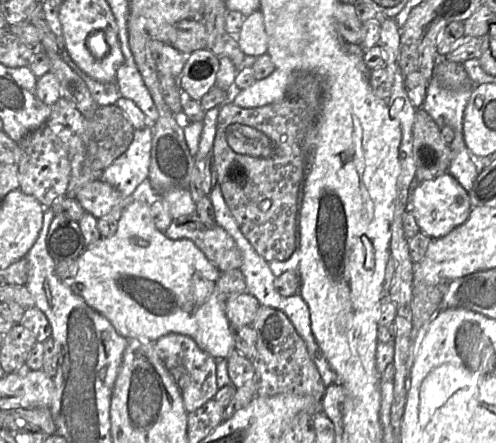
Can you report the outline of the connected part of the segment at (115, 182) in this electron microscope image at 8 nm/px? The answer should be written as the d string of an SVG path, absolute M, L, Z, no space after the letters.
M152 124L144 129L135 130L128 150L101 173L100 179L115 188L125 199L131 198L137 188L149 180L152 138Z

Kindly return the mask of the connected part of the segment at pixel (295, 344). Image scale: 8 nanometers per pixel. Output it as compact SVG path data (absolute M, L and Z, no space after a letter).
M260 305L252 328L256 333L256 355L252 361L255 371L255 396L294 394L321 402L326 387L305 342L288 317L280 310Z

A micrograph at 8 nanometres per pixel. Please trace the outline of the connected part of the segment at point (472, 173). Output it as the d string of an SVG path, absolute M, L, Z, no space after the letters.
M461 134L461 139L455 137L450 144L450 148L452 159L448 172L469 192L480 173L477 171L469 155L469 150L464 140L464 134Z

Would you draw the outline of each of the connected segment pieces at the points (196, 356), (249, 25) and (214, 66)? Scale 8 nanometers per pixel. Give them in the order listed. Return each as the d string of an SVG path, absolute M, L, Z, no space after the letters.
M170 333L158 339L154 343L154 348L177 385L187 413L200 408L209 400L214 400L218 391L216 378L217 360L201 350L192 338Z
M260 9L245 17L240 32L235 37L245 55L258 57L267 53L268 35L265 31L264 16Z
M208 48L190 53L178 78L187 99L200 101L216 84L219 58Z

